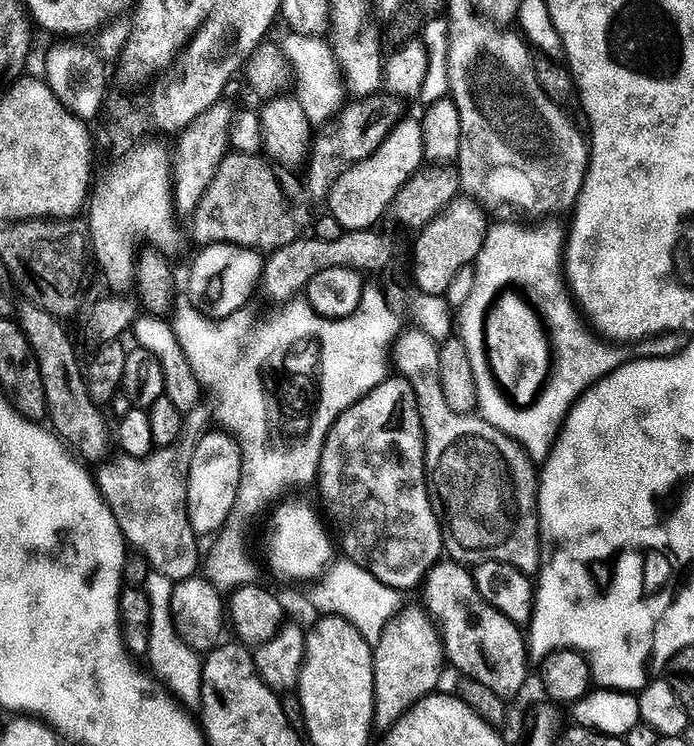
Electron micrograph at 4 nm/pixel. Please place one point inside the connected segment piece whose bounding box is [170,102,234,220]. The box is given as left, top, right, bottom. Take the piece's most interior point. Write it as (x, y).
(202, 147)

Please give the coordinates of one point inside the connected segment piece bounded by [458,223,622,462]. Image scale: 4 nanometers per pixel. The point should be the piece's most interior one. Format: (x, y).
(532, 261)

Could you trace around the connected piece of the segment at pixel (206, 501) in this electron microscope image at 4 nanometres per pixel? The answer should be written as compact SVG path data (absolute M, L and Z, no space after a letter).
M226 432L221 433L205 433L192 456L189 472L190 511L192 528L201 537L219 533L229 523L228 518L233 517L238 502L243 464L241 447L235 437Z

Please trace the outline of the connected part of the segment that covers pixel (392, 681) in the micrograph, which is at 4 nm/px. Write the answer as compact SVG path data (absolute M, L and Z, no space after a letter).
M410 616L402 624L389 629L375 653L376 662L376 719L377 729L391 730L420 700L437 691L440 671L446 668L444 641L431 616Z

